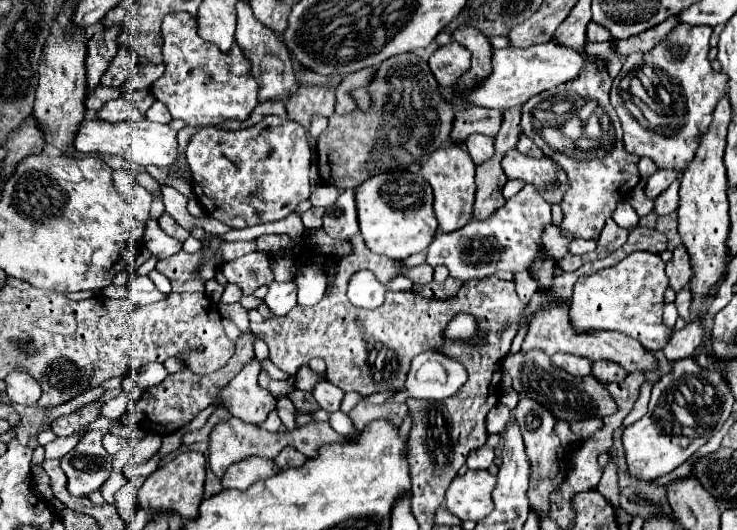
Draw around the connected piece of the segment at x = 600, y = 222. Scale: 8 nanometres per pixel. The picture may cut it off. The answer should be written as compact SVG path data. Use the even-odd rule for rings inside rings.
M543 145L543 151L547 157L555 159L557 165L567 173L569 179L569 191L565 193L561 201L563 209L563 221L559 225L563 237L573 237L573 239L599 239L605 221L611 217L615 211L615 205L627 195L629 189L633 189L639 183L639 171L635 157L629 155L623 147L615 147L601 159L591 159L591 161L579 161L569 157L567 153L553 151L549 145Z

